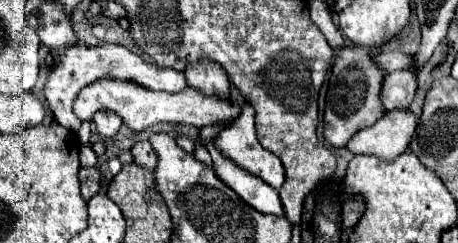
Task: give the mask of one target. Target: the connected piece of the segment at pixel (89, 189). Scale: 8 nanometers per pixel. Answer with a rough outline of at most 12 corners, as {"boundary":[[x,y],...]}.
{"boundary":[[80,168],[82,198],[90,200],[100,188],[98,168]]}

